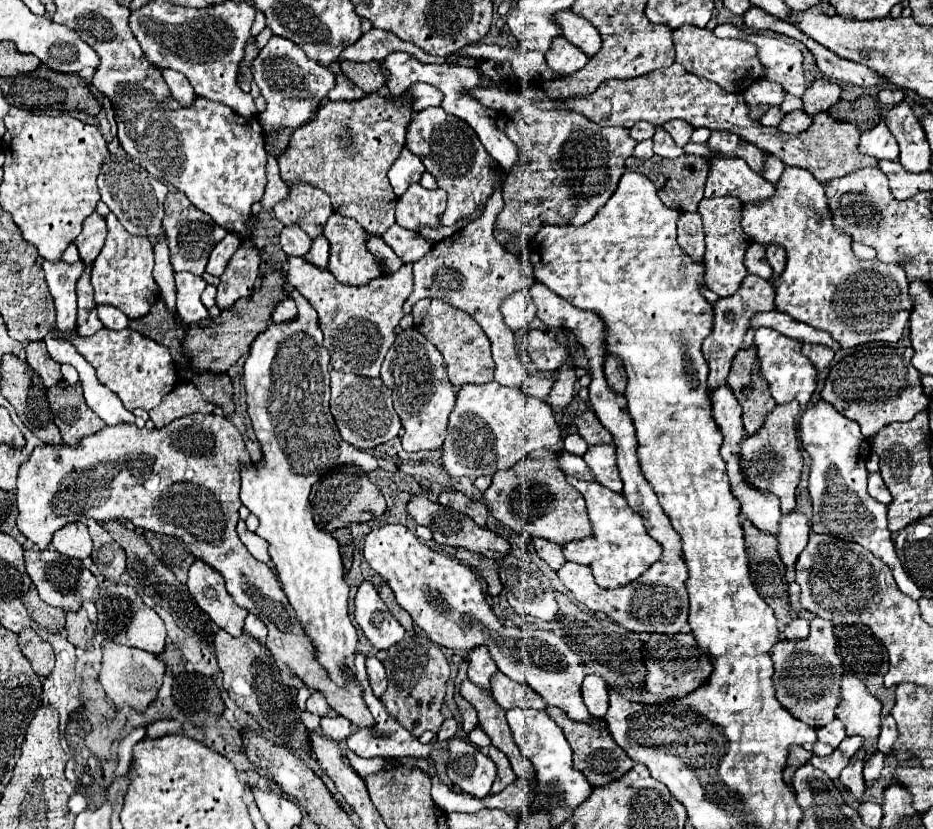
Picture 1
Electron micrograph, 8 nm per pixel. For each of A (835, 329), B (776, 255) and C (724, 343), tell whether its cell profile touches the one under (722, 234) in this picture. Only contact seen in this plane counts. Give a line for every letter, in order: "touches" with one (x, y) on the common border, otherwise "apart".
A: touches (741, 226)
B: apart
C: touches (736, 291)

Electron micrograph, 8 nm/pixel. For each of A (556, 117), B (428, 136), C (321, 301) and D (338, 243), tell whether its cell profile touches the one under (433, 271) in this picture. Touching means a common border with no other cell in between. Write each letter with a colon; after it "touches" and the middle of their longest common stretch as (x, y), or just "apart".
A: touches (503, 203)
B: touches (493, 190)
C: touches (412, 289)
D: apart

